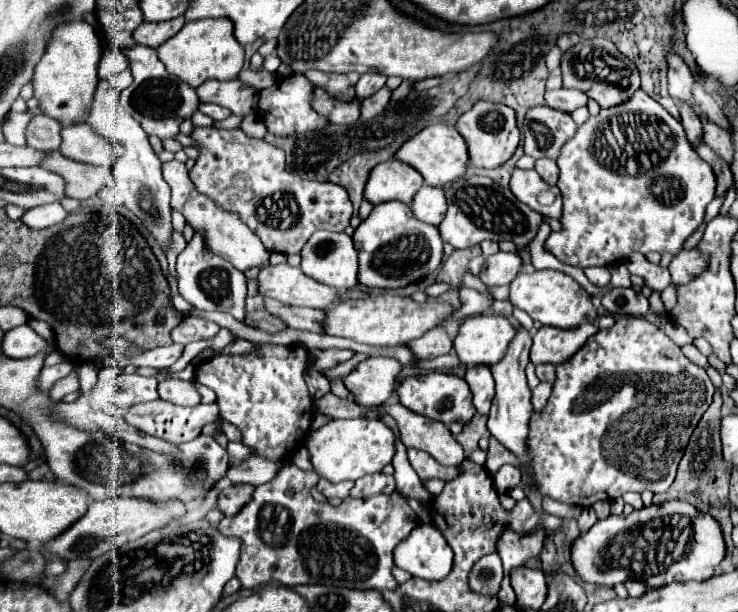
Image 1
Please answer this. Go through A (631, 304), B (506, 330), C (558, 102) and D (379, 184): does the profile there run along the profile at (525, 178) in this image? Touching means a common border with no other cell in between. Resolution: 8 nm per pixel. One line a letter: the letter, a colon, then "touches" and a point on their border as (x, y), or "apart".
A: apart
B: apart
C: apart
D: apart

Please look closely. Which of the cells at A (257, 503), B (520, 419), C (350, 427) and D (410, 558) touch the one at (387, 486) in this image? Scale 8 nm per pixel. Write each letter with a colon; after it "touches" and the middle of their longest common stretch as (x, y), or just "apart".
A: touches (371, 496)
B: apart
C: touches (367, 476)
D: apart

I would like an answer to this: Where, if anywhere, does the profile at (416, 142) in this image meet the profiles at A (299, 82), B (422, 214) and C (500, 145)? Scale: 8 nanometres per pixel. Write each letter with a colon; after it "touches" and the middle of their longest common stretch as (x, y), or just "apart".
A: apart
B: touches (434, 185)
C: touches (464, 143)

